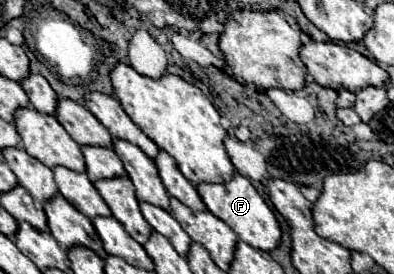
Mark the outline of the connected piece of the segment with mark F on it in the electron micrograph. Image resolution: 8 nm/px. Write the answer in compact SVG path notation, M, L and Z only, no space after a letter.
M235 173L233 179L225 181L225 183L199 183L197 191L199 191L203 203L207 205L207 209L213 215L217 215L219 219L223 219L239 235L239 239L243 239L251 247L261 249L261 251L271 251L279 245L279 239L281 239L279 223L277 223L273 211L267 207L267 203L255 191L255 187L251 185L251 181L247 177Z

